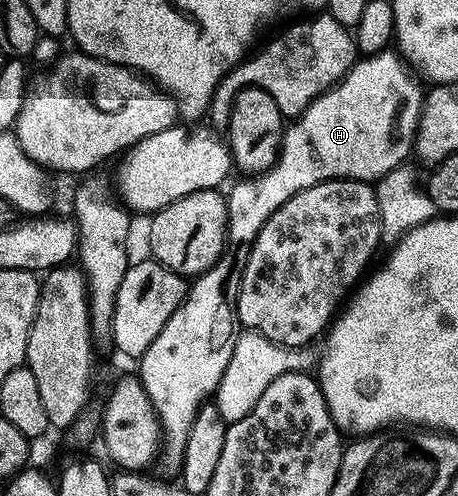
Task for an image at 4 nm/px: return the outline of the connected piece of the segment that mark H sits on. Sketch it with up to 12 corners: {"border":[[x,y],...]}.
{"border":[[387,48],[285,127],[274,166],[228,191],[225,249],[141,354],[181,471],[240,333],[268,216],[414,148],[423,83]]}

